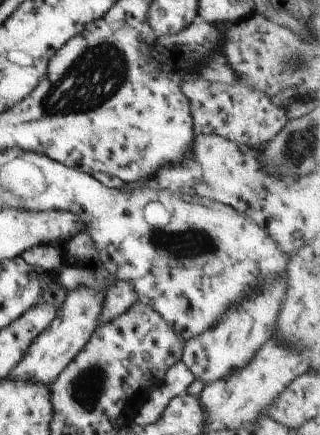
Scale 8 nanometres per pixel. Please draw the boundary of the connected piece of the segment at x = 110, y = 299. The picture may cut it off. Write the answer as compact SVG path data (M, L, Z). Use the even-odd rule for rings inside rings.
M116 280L111 287L104 291L105 302L98 317L97 328L100 329L106 323L117 319L120 315L126 314L126 311L132 307L137 300L137 294L132 285L126 281Z

